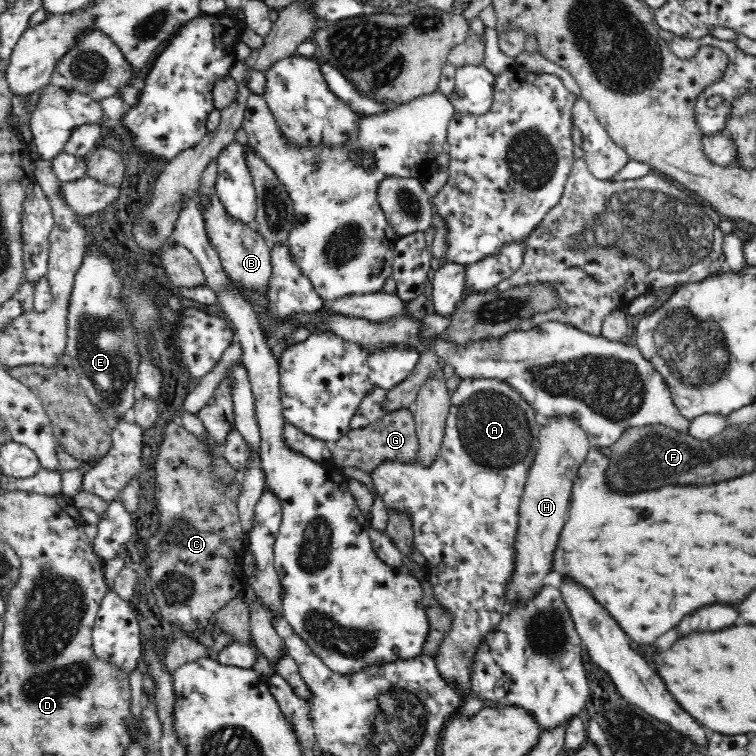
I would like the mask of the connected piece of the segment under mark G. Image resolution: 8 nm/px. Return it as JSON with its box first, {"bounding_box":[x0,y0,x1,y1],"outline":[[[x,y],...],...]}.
{"bounding_box":[329,408,418,473],"outline":[[[412,408],[386,413],[378,422],[366,428],[350,429],[344,437],[329,444],[330,463],[338,467],[354,467],[372,473],[384,462],[412,464],[417,461],[418,439]]]}

